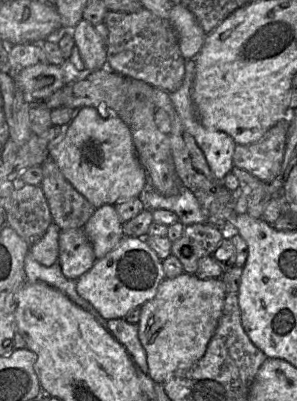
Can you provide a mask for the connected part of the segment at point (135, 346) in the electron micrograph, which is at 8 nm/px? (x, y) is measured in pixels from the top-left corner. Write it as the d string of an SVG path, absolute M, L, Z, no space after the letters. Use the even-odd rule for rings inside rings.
M111 319L107 320L104 326L125 347L136 367L148 374L146 352L138 338L137 325L124 319Z

